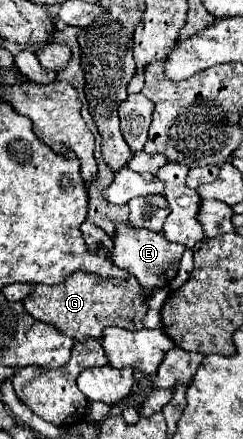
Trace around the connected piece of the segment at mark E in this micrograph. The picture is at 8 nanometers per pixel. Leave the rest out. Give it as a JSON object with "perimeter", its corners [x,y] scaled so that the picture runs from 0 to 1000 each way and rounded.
{"perimeter":[[[477,513],[477,531],[461,535],[469,567],[453,576],[453,590],[469,604],[527,613],[593,654],[683,654],[733,622],[733,599],[757,576],[757,558],[683,549],[667,531],[634,531],[609,522],[568,522],[527,513]]]}

